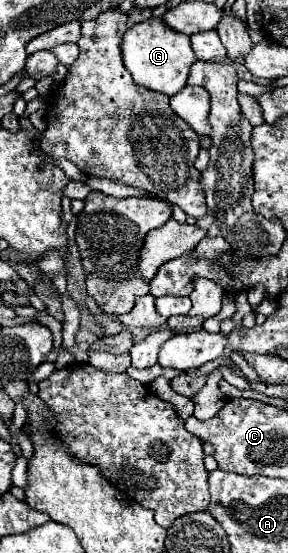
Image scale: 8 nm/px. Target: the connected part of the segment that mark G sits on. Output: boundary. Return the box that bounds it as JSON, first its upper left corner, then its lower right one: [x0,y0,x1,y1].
[120,17,196,95]

